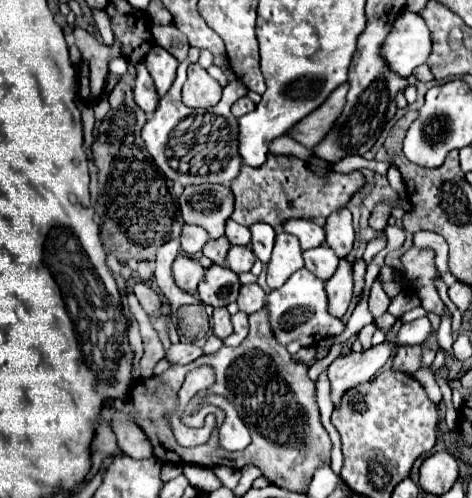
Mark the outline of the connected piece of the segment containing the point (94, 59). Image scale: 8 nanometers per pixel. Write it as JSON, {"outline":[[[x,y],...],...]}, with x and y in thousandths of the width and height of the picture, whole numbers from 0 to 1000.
{"outline":[[[159,56],[163,96],[172,100],[167,129],[167,193],[184,205],[201,205],[227,165],[227,129],[235,116],[256,112],[256,92],[218,92],[184,60]]]}

